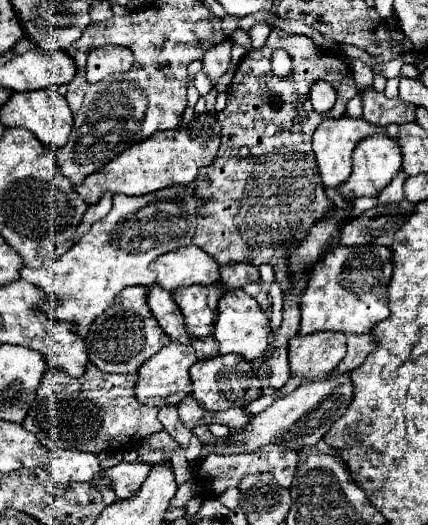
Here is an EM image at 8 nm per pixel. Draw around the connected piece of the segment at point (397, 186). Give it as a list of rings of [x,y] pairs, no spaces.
[[[401,170],[401,172],[395,176],[395,180],[391,180],[391,182],[383,188],[383,192],[379,194],[379,202],[381,202],[381,204],[401,202],[401,200],[405,198],[405,194],[403,194],[403,184],[405,184],[405,180],[407,180],[407,174]]]

